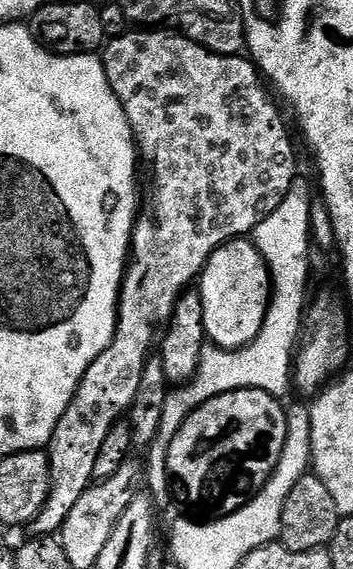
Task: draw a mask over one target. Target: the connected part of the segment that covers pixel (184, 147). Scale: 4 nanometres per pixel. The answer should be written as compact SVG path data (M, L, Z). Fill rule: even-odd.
M140 28L135 32L119 34L117 38L111 39L102 50L102 61L108 83L118 96L118 100L126 112L139 153L143 157L145 154L146 157L152 158L152 207L145 214L143 211L132 227L131 253L124 271L124 282L120 285L120 305L116 307L114 340L106 348L106 352L102 352L102 356L95 358L90 364L90 368L86 368L75 396L70 400L62 420L58 420L58 424L52 433L52 441L46 447L50 460L52 483L50 484L46 504L38 512L35 522L31 523L30 526L31 533L36 536L52 536L59 532L64 527L66 516L70 516L70 512L74 509L74 504L78 504L82 492L86 492L88 487L93 485L94 460L98 457L98 451L102 449L102 440L106 440L106 432L110 432L112 425L121 421L122 416L131 411L134 396L138 396L138 384L142 384L142 372L146 368L148 359L153 357L154 347L158 342L158 331L171 318L176 301L182 297L185 290L189 289L199 279L200 273L204 271L206 260L210 260L210 256L220 245L229 242L232 238L251 235L252 231L256 229L256 225L263 220L265 214L274 212L274 208L278 208L278 204L282 204L282 196L286 196L290 184L298 176L296 150L292 147L292 138L288 135L288 126L284 123L279 108L272 103L271 96L264 91L265 83L262 81L262 75L256 63L244 56L215 54L207 50L205 46L199 46L196 42L191 42L184 37L183 33L175 32L176 34L171 34L170 31L164 29L168 28Z

